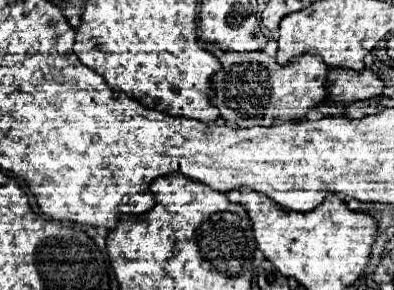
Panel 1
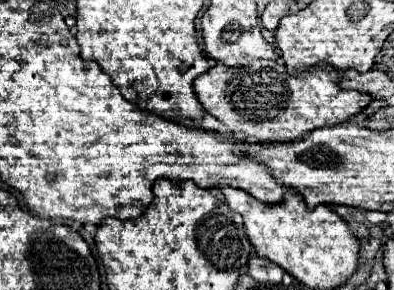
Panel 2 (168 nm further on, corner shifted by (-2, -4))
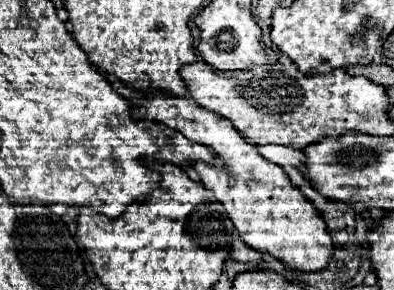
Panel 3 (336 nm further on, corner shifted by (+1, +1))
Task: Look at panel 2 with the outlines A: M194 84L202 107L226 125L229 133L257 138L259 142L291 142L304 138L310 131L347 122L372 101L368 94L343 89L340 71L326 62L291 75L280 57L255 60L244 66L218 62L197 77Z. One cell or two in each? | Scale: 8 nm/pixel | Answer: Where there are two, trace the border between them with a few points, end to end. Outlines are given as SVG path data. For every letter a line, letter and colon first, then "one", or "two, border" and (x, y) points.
A: one

